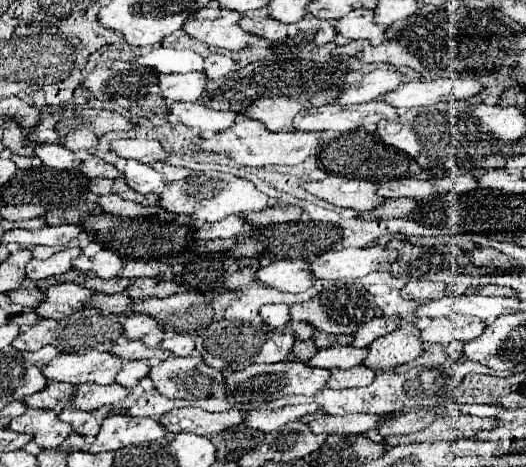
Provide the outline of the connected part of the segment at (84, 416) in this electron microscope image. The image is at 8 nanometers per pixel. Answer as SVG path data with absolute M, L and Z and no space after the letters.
M67 406L59 416L63 422L71 424L77 434L83 434L83 436L95 436L97 430L101 428L99 418L91 410L73 410L71 406Z

